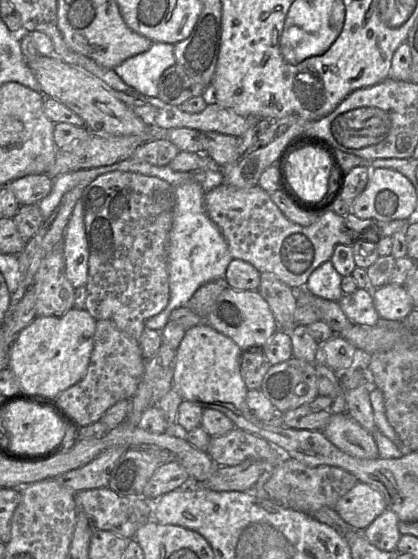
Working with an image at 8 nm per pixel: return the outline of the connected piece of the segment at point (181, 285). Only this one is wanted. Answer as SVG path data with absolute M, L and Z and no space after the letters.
M185 181L175 187L175 194L175 216L167 250L170 299L161 313L149 318L145 323L147 329L157 331L165 327L173 310L188 305L193 294L203 284L218 278L225 278L226 269L233 260L219 228L212 222L205 210L205 192L199 181Z

